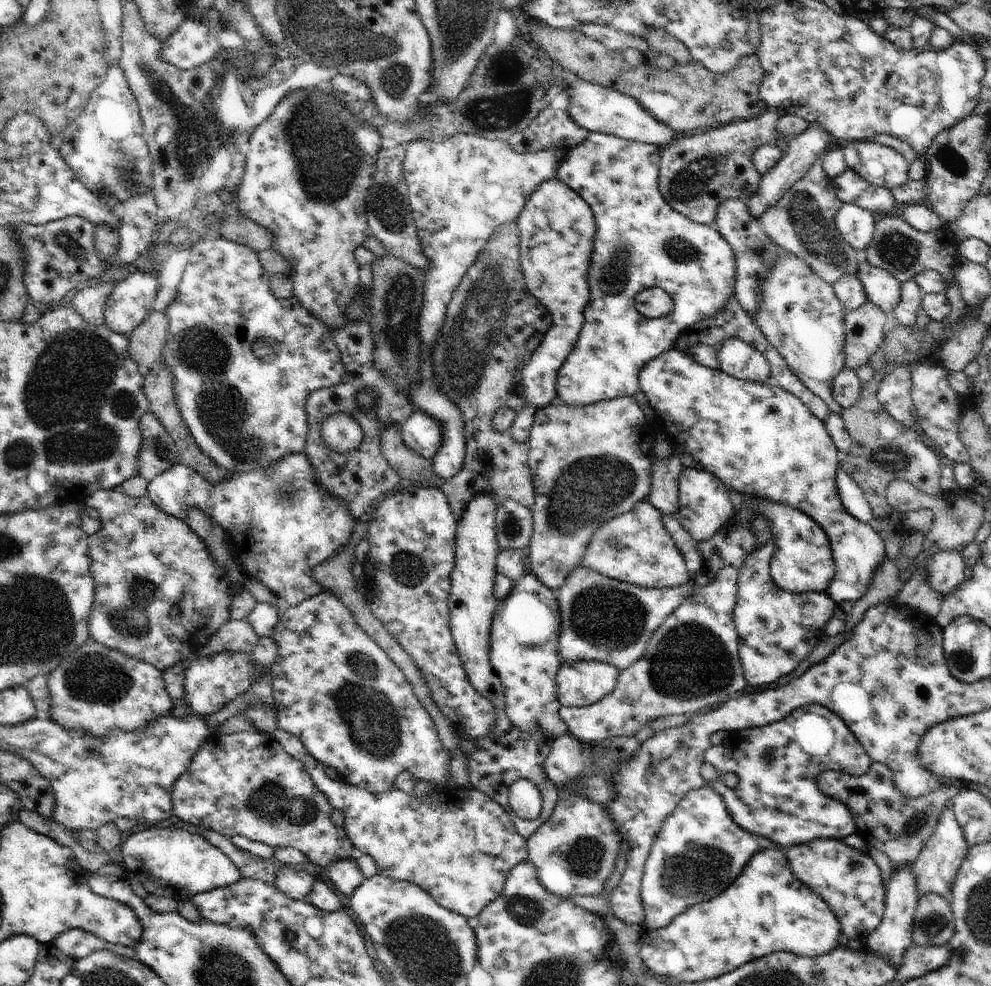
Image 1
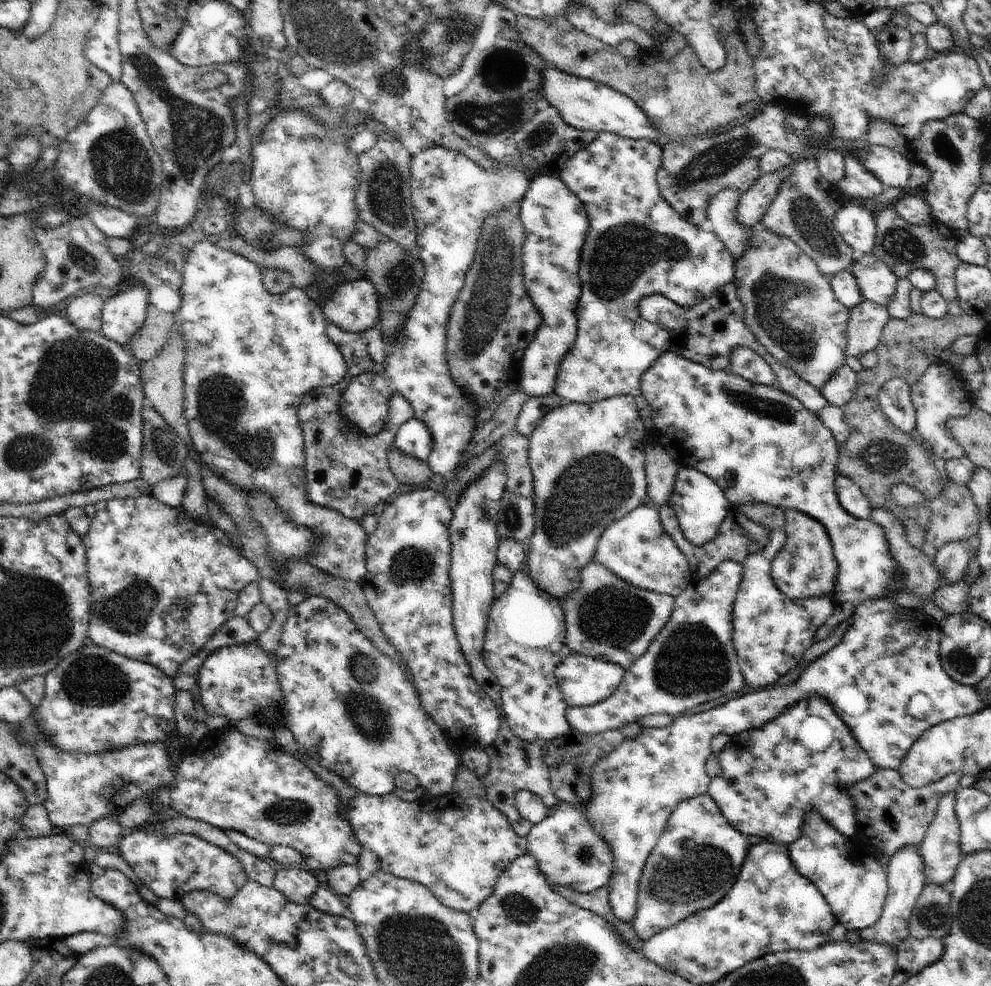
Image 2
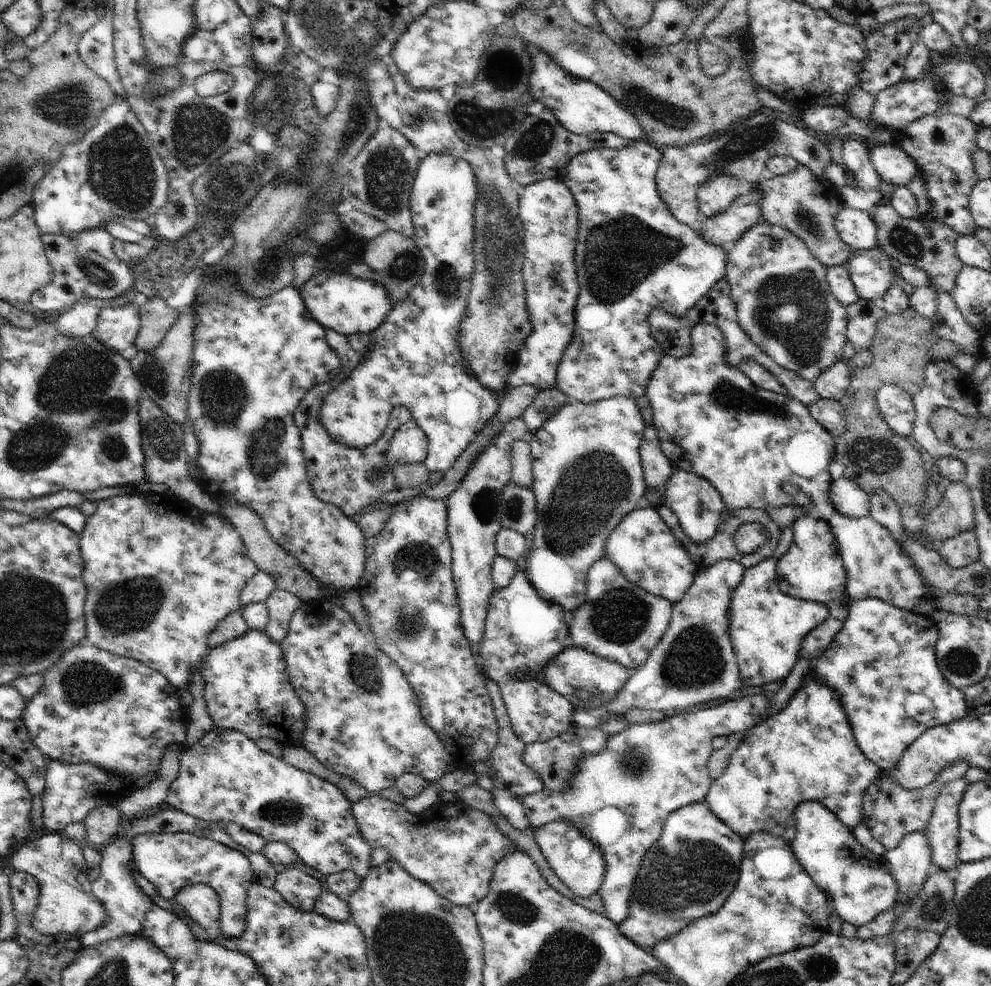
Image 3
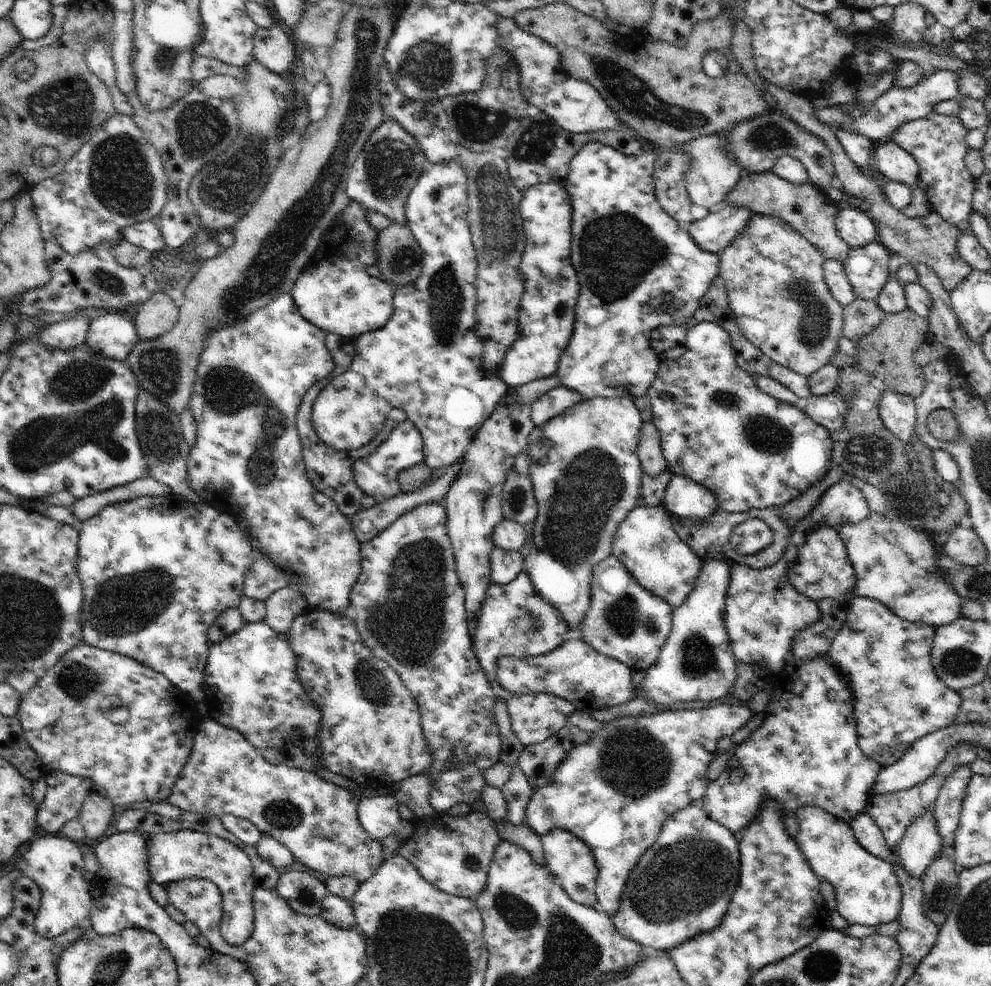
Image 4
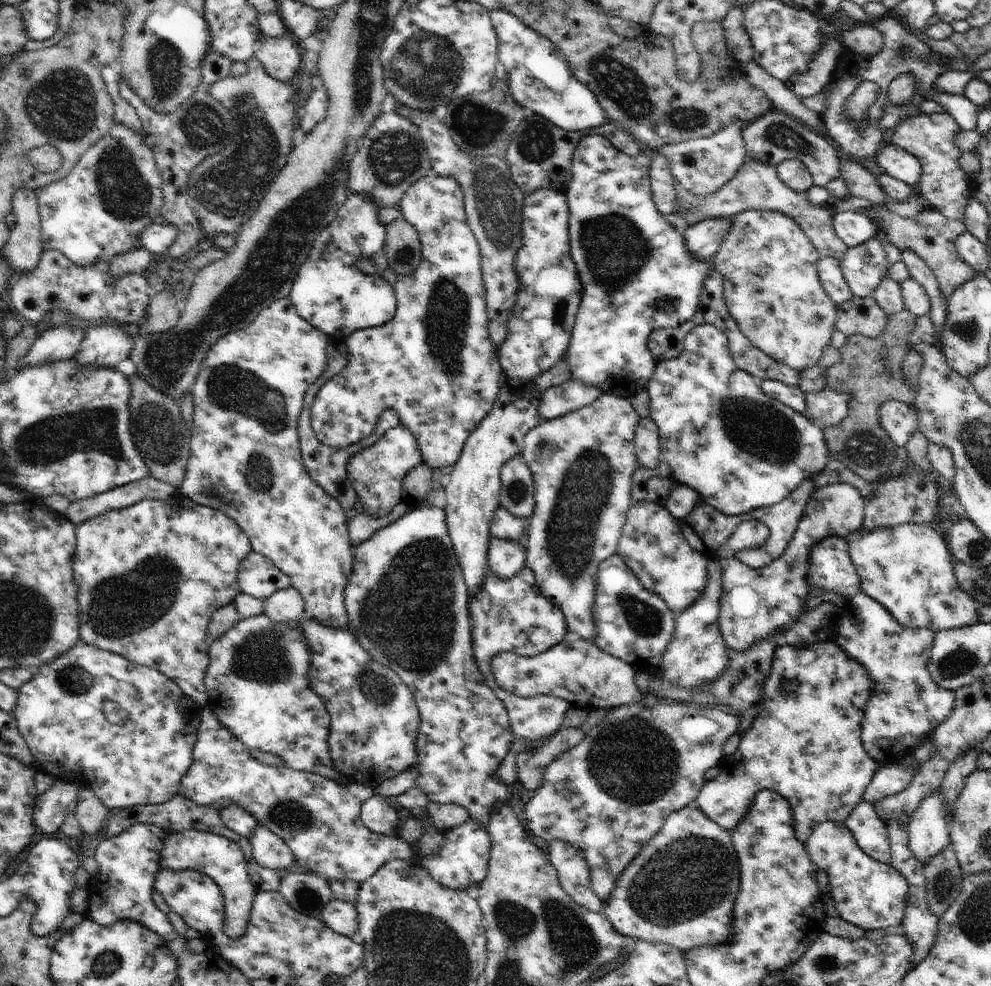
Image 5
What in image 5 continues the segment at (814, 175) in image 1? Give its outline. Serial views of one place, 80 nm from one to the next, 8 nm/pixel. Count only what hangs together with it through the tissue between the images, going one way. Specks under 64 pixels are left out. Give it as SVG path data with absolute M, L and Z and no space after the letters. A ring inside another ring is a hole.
M750 160L750 162L742 163L738 168L736 176L722 187L722 190L702 198L702 196L694 196L690 190L686 190L684 186L680 186L680 182L676 181L676 210L672 216L680 216L686 220L688 226L694 226L706 218L728 218L735 216L740 212L750 210L762 210L768 212L780 212L792 218L796 225L806 234L806 237L812 242L820 257L832 257L837 260L844 259L848 246L838 238L834 231L834 218L828 210L824 210L822 206L815 206L808 200L807 192L796 192L790 186L786 186L780 180L777 174L776 165L768 164L768 162L760 162L760 160Z

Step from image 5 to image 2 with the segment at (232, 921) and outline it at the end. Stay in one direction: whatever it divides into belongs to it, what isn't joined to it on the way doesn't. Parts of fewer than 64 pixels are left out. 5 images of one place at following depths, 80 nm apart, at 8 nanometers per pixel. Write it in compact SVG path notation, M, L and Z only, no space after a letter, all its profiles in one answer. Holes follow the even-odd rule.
M144 825L124 835L117 850L143 884L162 899L181 899L195 890L209 890L230 901L249 881L243 862L236 855L192 833L163 835Z

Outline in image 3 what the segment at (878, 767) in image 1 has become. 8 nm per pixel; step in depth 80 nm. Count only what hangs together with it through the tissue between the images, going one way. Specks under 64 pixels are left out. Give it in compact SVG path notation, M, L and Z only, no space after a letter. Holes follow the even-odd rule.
M966 759L951 762L951 765L945 766L928 786L914 790L905 789L891 777L882 774L876 779L876 782L872 783L872 786L868 787L868 790L865 790L861 822L869 826L872 836L881 842L888 851L895 849L905 834L920 831L926 833L940 791L949 782L964 777L968 769L969 762Z

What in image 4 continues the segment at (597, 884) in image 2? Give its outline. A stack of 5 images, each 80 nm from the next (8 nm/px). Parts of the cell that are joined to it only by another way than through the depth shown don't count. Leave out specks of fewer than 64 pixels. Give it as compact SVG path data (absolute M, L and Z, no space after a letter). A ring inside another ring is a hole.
M560 829L549 831L547 835L541 837L541 842L543 844L545 864L550 867L568 896L577 903L598 908L598 897L595 893L598 869L594 857L585 842L576 838L572 833Z

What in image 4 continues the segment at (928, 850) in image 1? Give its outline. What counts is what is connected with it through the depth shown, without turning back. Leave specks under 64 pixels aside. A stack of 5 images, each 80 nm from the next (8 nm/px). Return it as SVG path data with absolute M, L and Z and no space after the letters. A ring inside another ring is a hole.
M970 765L955 768L944 781L937 799L934 801L934 812L937 829L942 835L942 853L950 853L953 848L953 834L958 826L962 799L965 795L968 781L973 774Z

